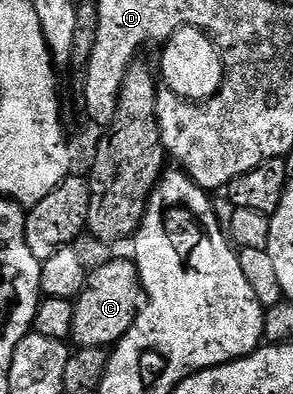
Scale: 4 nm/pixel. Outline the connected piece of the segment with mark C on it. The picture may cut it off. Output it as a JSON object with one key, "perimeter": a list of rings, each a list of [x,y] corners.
{"perimeter":[[[132,259],[109,260],[107,266],[88,273],[85,288],[74,303],[72,343],[77,348],[105,348],[116,344],[131,330],[142,303],[141,275],[137,273],[136,263]]]}

